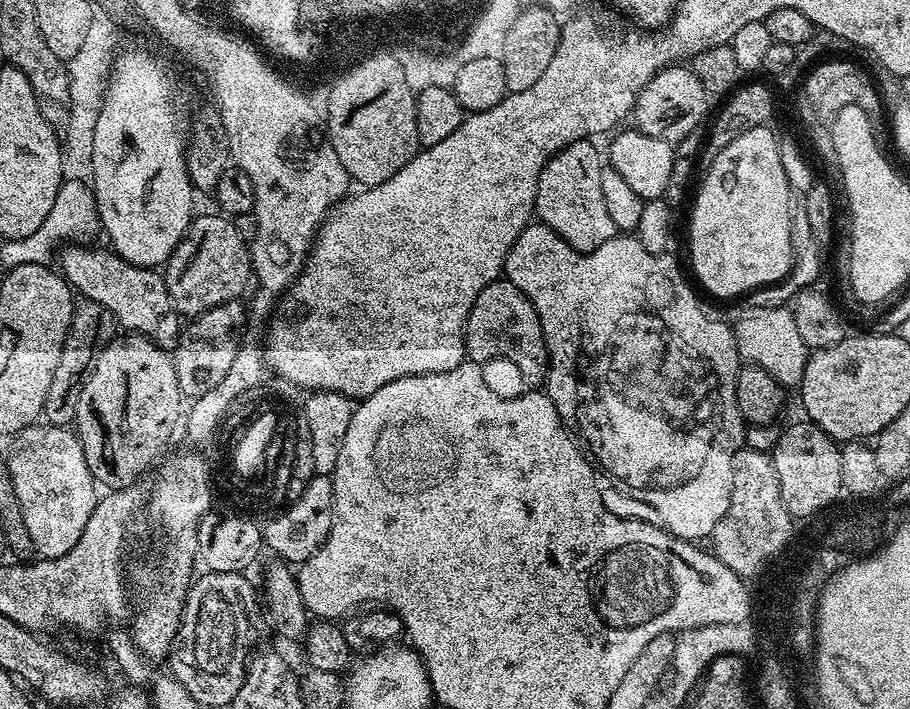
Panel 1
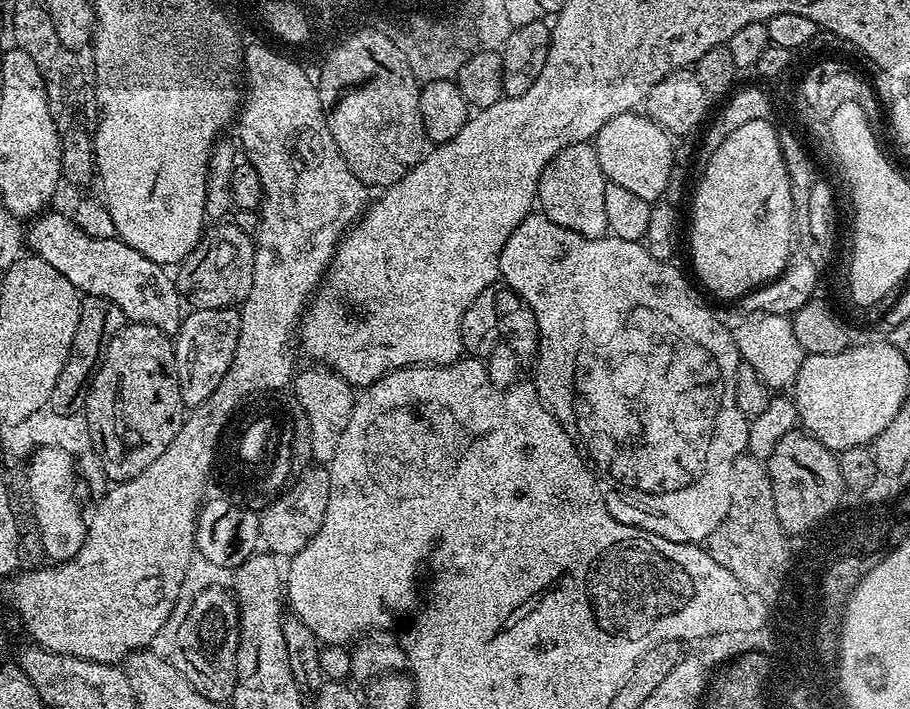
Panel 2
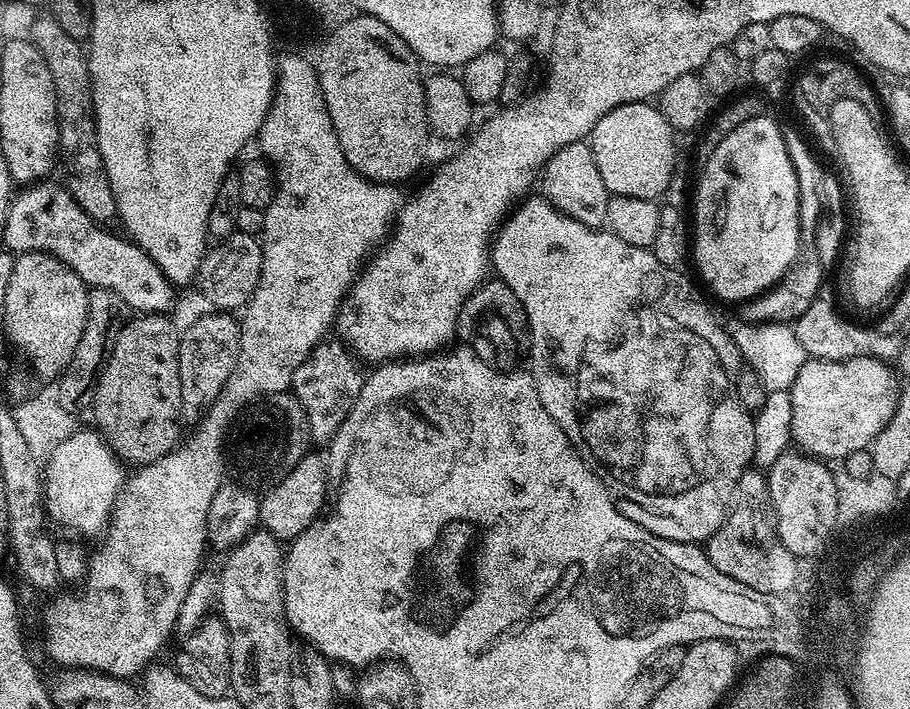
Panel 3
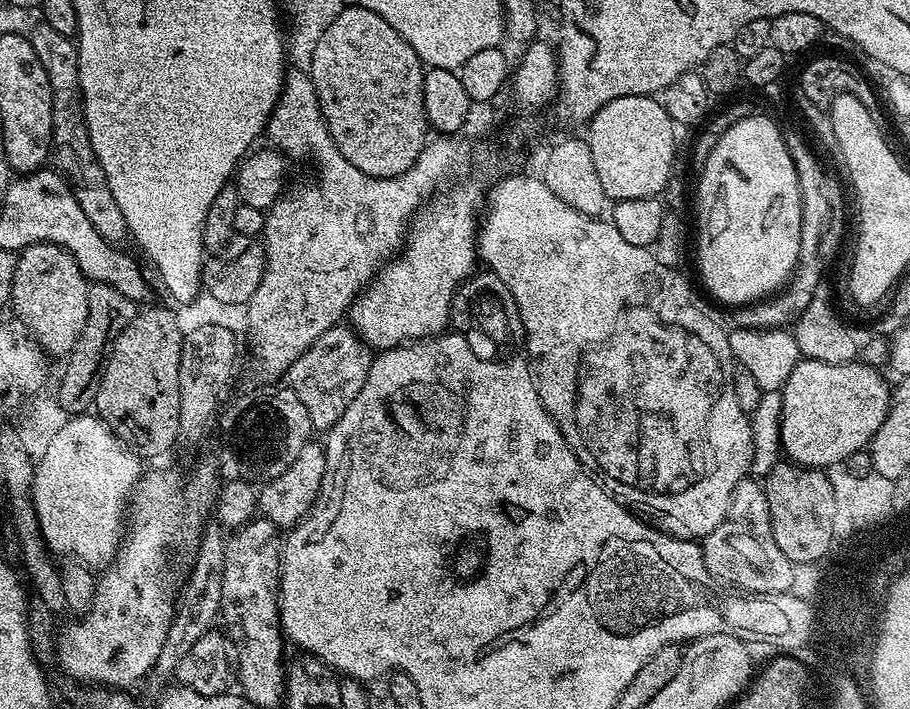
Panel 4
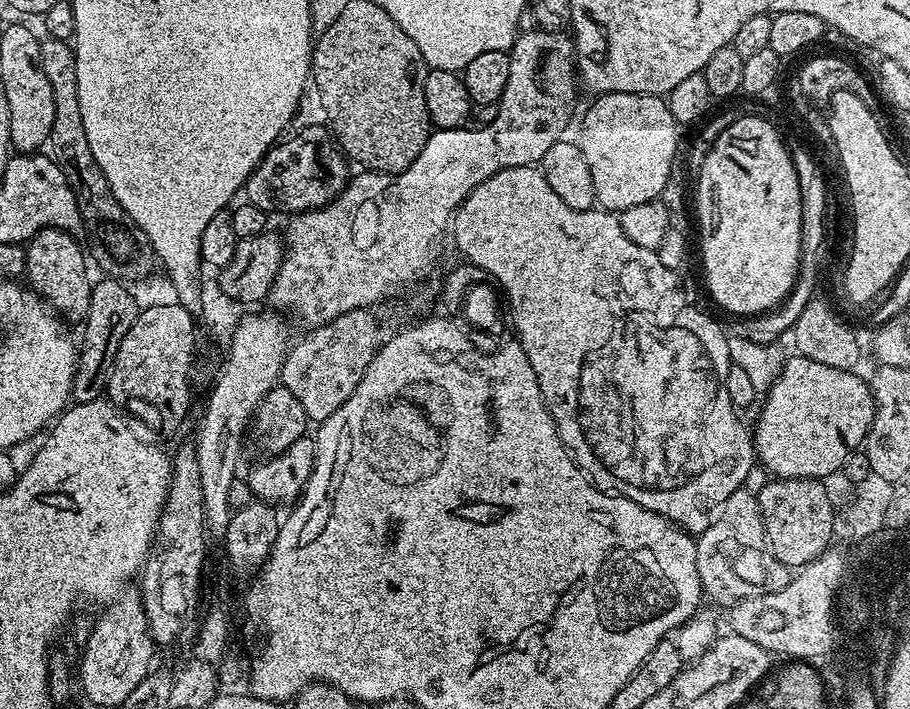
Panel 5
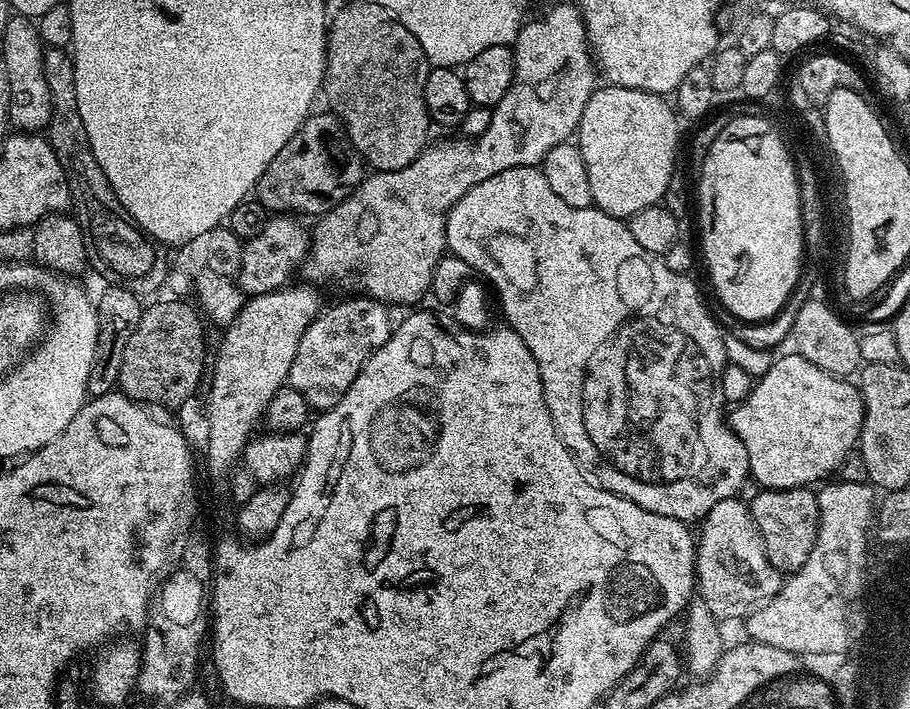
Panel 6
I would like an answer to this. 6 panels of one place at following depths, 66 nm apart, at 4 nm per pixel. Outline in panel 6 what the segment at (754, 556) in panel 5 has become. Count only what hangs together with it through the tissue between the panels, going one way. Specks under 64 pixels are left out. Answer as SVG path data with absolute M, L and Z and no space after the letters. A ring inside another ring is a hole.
M731 496L704 515L704 529L698 532L696 545L696 584L698 599L706 602L720 622L735 616L747 617L757 606L780 593L782 574L768 564L764 543L752 517L751 507Z

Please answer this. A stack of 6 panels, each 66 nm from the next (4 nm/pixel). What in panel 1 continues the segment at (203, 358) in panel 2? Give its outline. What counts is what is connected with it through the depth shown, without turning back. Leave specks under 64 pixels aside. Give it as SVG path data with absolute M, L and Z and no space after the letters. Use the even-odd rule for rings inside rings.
M239 299L227 300L201 312L199 316L191 317L183 325L180 340L171 353L181 397L195 398L206 394L206 390L214 390L214 386L218 386L218 382L222 382L222 378L229 372L246 336L244 323L250 320L249 309L245 305L243 308L240 303Z

